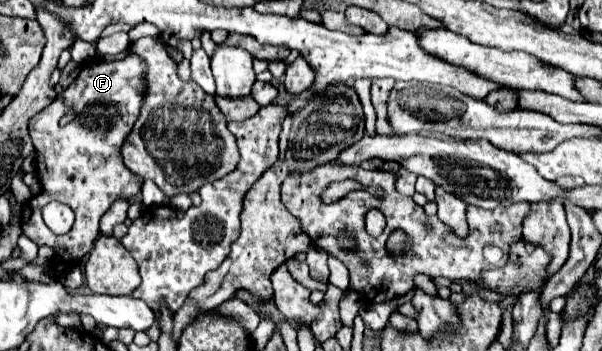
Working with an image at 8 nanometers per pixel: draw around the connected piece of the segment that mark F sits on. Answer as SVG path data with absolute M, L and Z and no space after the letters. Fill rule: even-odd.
M128 54L114 62L94 58L82 64L76 80L28 124L36 148L36 174L42 192L22 206L20 224L22 232L34 244L46 244L56 250L54 270L58 274L60 268L74 264L90 252L90 246L100 234L98 222L102 214L116 200L134 200L142 190L142 178L126 168L120 154L122 144L126 142L126 136L130 136L138 112L142 110L142 96L146 96L142 76L146 76L146 64L142 64L140 56ZM68 110L74 110L74 120L60 126L58 120ZM52 200L68 204L76 214L76 222L68 234L56 236L42 220L42 208Z

